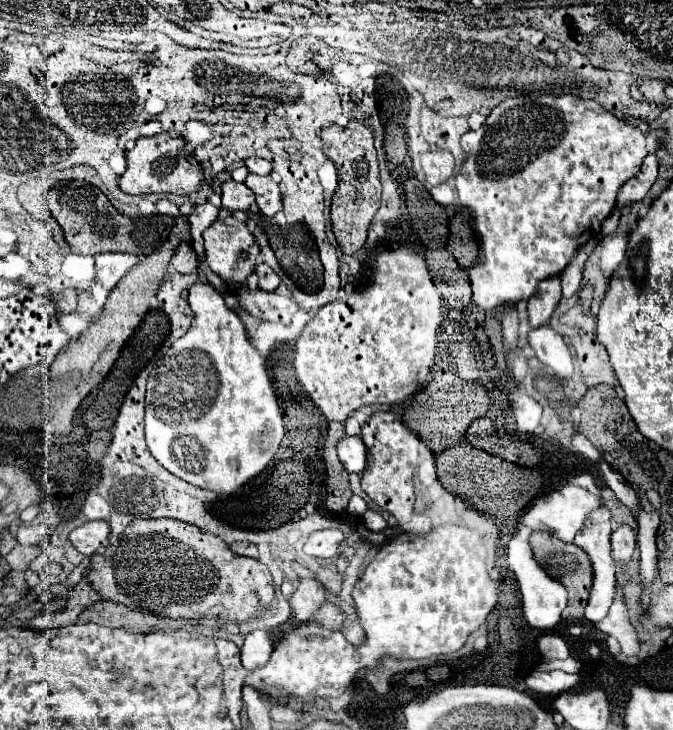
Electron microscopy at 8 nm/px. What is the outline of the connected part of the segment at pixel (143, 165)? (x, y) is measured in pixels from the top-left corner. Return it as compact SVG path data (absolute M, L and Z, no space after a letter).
M162 132L152 138L138 138L134 148L126 152L126 172L120 176L120 190L126 194L192 194L204 182L200 162L186 150L182 138L172 138Z

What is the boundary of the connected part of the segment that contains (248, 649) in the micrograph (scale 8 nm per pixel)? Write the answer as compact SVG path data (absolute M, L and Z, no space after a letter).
M254 630L254 632L246 634L244 646L242 646L242 666L250 668L250 670L260 668L270 658L272 646L274 646L274 642L272 642L270 634L264 630Z

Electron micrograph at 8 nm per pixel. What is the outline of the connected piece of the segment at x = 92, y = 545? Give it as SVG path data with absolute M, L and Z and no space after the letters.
M96 520L74 528L68 538L78 552L82 552L84 556L94 556L100 548L108 546L108 534L110 534L108 522Z

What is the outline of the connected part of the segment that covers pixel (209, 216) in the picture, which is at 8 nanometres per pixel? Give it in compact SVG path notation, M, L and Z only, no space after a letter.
M204 202L204 204L198 204L192 214L188 216L190 220L190 228L192 228L192 246L198 254L200 260L204 260L204 242L202 242L202 232L212 226L218 218L218 208L212 206L210 202Z

